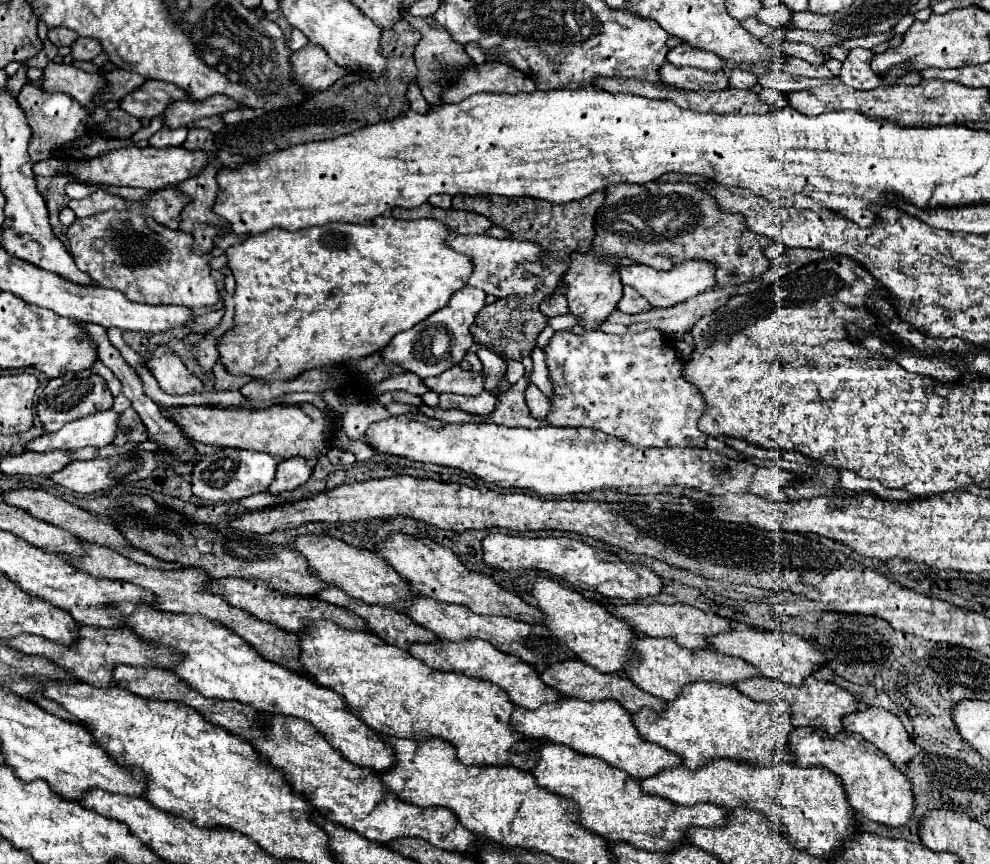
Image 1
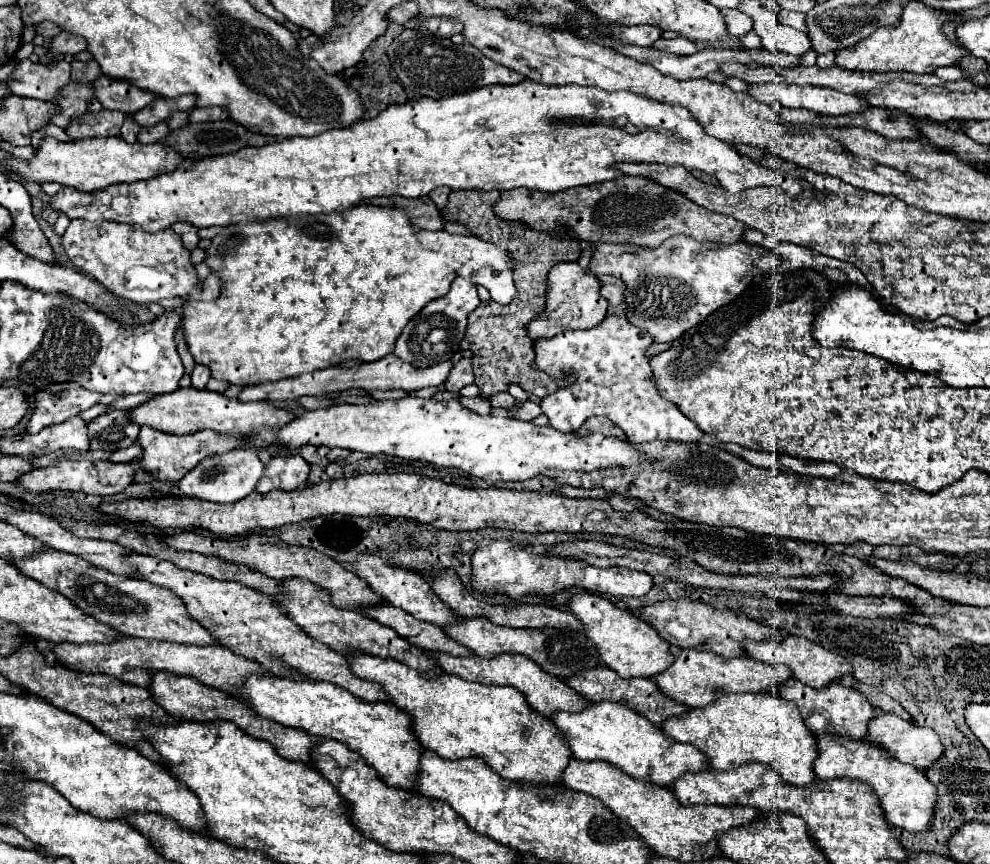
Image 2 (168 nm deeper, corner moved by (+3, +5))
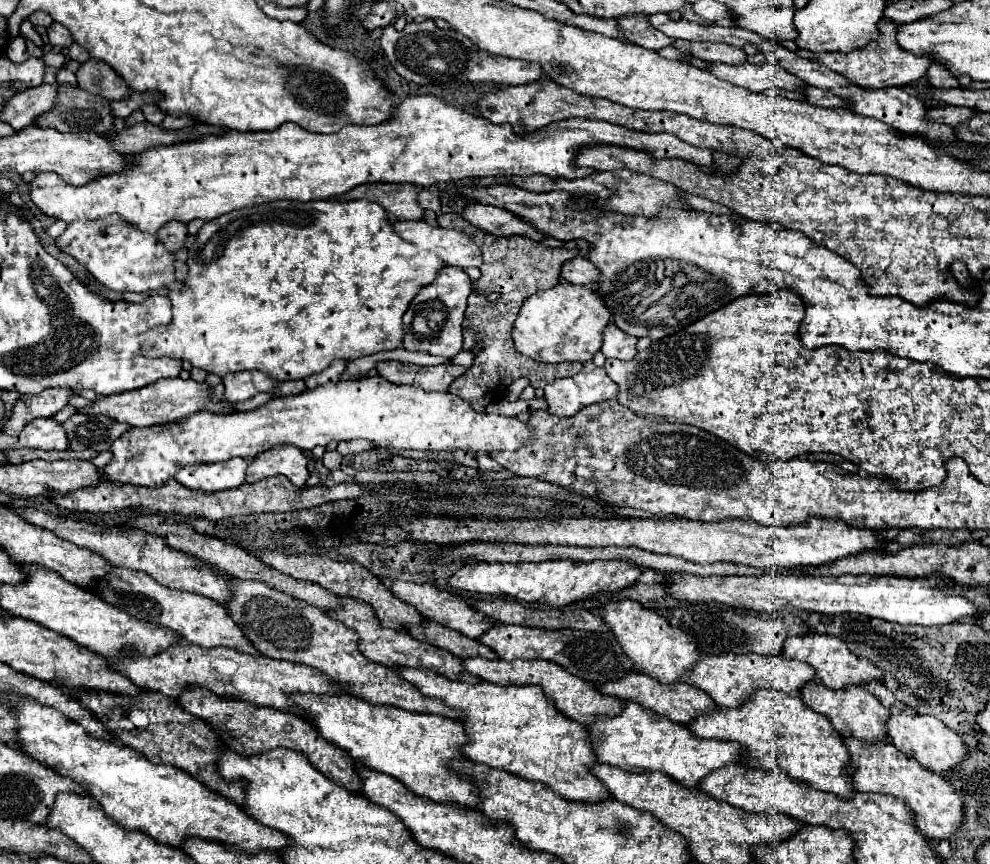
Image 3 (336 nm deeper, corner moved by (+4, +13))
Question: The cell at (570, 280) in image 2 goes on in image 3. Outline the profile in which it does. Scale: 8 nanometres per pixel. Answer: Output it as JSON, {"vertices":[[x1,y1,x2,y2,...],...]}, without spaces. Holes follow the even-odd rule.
{"vertices":[[557,284,551,290,537,292,531,296,515,324,513,324,513,342,517,350,537,362,543,364,559,364,559,362,589,362,601,350,603,330,611,322,611,314,605,308,599,294,595,294,587,286,573,284]]}

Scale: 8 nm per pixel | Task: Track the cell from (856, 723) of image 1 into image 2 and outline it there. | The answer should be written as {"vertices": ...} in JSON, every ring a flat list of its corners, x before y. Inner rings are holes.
{"vertices":[[876,712,876,716,868,722,866,738,872,744,882,746,892,758,898,758,900,762,910,764,910,766,914,766,918,770,926,770,942,754,942,744,940,744,940,738,938,738,938,734,934,730,920,728,920,726,916,726,912,722,902,720,900,716,892,714,892,712]]}

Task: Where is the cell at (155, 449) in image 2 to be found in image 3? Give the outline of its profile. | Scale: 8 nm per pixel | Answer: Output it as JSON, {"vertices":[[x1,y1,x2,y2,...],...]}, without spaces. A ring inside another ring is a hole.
{"vertices":[[365,376,359,380,347,380,337,384,323,384,313,390,303,390,295,396,273,398,267,404,247,410,247,412,227,412,215,414,209,410,201,410,181,418,173,424,159,424,151,428,131,428,127,434,119,436,113,446,113,458,103,468,103,474,109,480,121,484,135,484,135,486,163,486,171,480,177,470,189,464,199,462,223,462,229,458,255,458,261,450,271,450,281,444,297,446,299,450,307,452,315,446,327,446,329,442,343,442,353,438,373,440,377,446,393,448,393,450,469,450,473,454,485,452,495,454,499,450,517,450,523,446,525,438,529,436,529,428,525,422,517,418,507,418,499,414,479,414,475,412,465,400,451,392,425,392,417,386,399,386,391,384,381,376]]}

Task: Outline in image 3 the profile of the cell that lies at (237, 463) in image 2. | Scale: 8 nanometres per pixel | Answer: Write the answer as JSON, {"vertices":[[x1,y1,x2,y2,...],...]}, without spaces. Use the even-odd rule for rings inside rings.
{"vertices":[[231,458,227,462,215,462,215,466,187,466,179,470,175,480,193,490,201,488,207,492,217,492,241,486,245,482,245,470,245,458]]}

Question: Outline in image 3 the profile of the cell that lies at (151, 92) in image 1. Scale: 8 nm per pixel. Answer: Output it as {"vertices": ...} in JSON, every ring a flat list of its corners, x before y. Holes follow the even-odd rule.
{"vertices":[[89,58,75,72,77,84,81,90,107,98,107,100,123,100,129,96,129,88,123,78,105,62]]}

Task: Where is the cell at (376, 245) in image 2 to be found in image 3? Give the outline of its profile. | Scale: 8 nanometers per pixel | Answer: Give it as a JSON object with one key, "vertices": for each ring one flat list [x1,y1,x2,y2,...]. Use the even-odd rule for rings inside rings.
{"vertices":[[277,200,269,204,259,204,259,206,249,206,241,208,229,214,219,216,217,220,205,222,203,228,199,230,195,244,189,248,189,258,187,258,189,274,183,280,183,288,179,294,171,294,171,306,173,306,173,320,167,326,157,326,155,330,147,330,139,334,139,354,147,358,157,358,157,356,169,356,169,358,179,358,179,360,189,360,195,368,209,368,205,372,225,376,231,372,243,372,243,370,259,370,267,374,273,380,303,380,315,372,325,370,333,360,345,360,351,362,355,358,375,354,381,350,395,350,403,346,403,324,401,316,405,314,409,302,413,296,419,292,419,288,427,286,429,282,435,280,437,272,445,266,443,260,429,252,421,250,415,244,405,242,395,234,387,220,387,212,377,206,371,200,351,200,351,202,337,202,337,200,313,200,307,204,297,204,295,200]]}

